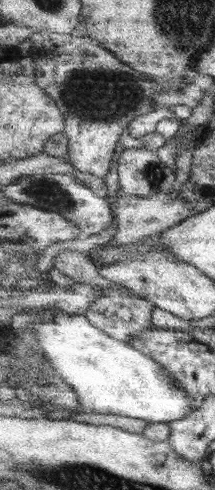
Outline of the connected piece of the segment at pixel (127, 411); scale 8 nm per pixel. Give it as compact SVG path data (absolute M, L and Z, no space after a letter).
M55 314L50 322L37 324L37 340L47 359L55 365L55 371L60 377L70 384L78 394L84 412L97 414L119 414L124 417L141 419L147 423L169 423L181 421L187 418L193 411L190 406L190 398L187 398L186 390L178 385L167 368L161 367L149 355L137 351L127 342L111 338L103 330L99 330L84 315Z

